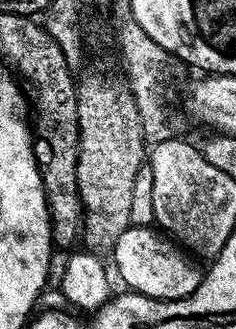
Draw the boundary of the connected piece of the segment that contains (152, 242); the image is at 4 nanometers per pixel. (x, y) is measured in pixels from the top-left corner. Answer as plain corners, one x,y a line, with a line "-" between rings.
133,225
115,236
116,271
120,274
121,281
128,286
125,288
131,289
137,295
148,295
151,299
165,301
189,298
198,289
201,272
196,272
195,265
191,263
193,260
179,246
173,245
167,238
164,240
159,237
164,238
151,226

